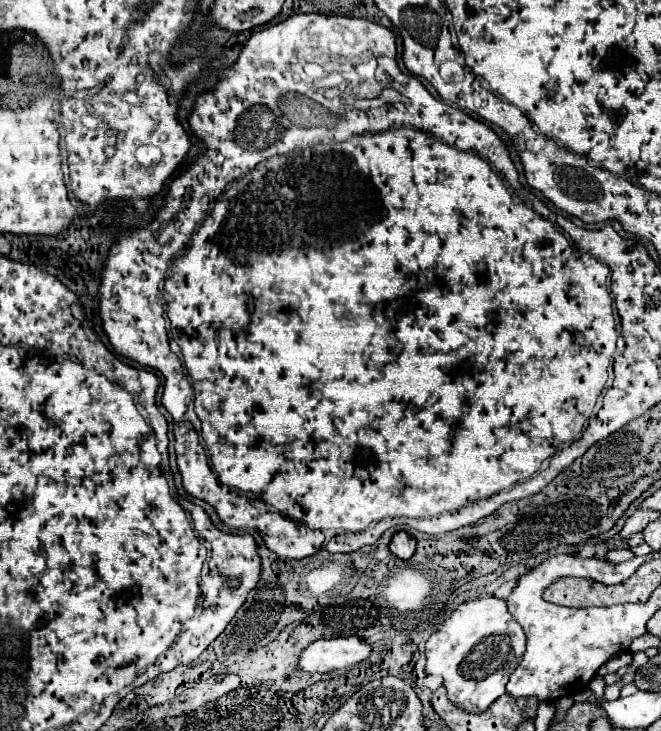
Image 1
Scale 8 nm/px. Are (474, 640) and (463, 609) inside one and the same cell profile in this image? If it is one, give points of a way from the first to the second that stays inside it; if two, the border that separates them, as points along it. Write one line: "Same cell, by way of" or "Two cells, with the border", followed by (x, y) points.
Same cell, by way of (465, 629)

